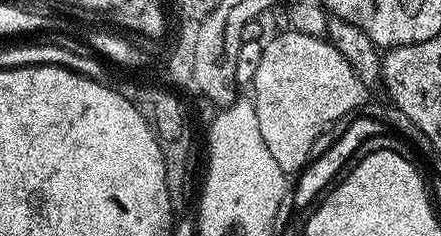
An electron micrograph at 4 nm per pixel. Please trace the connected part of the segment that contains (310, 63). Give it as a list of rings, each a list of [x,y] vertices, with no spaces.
[[[286,29],[284,33],[275,35],[273,39],[270,37],[265,42],[263,61],[255,71],[255,80],[251,87],[251,101],[255,116],[259,116],[259,132],[263,135],[263,144],[267,144],[271,157],[275,164],[279,164],[282,172],[293,176],[309,165],[313,158],[312,144],[319,139],[320,134],[341,117],[357,112],[353,110],[364,104],[367,87],[363,80],[359,80],[347,56],[343,56],[343,52],[339,52],[339,48],[335,48],[332,42],[291,29]]]

